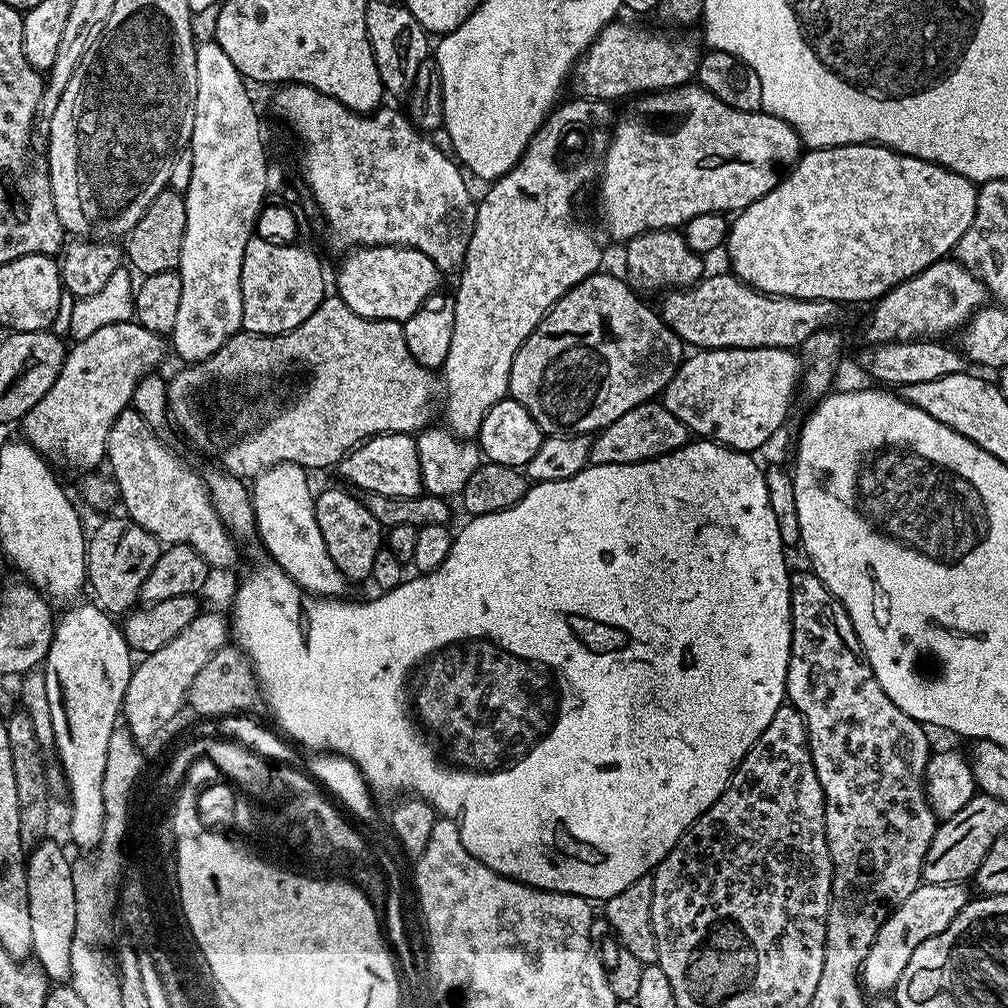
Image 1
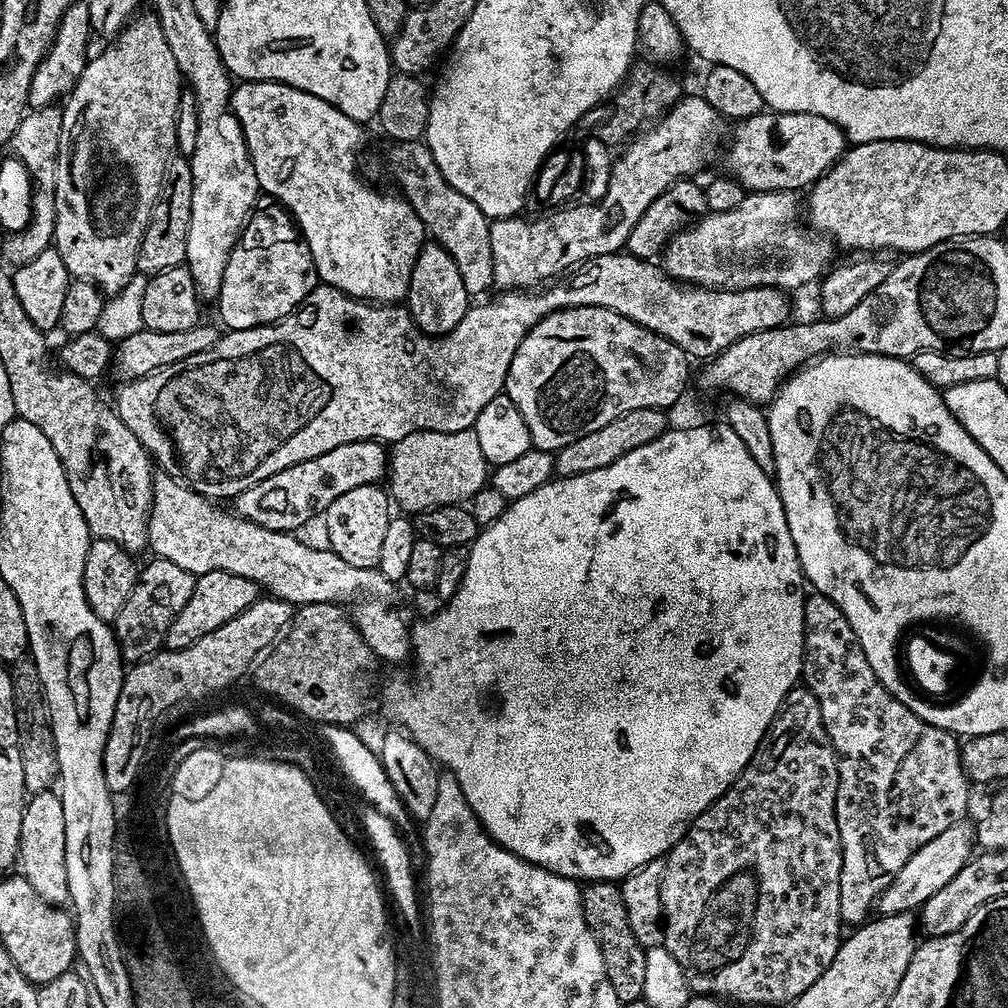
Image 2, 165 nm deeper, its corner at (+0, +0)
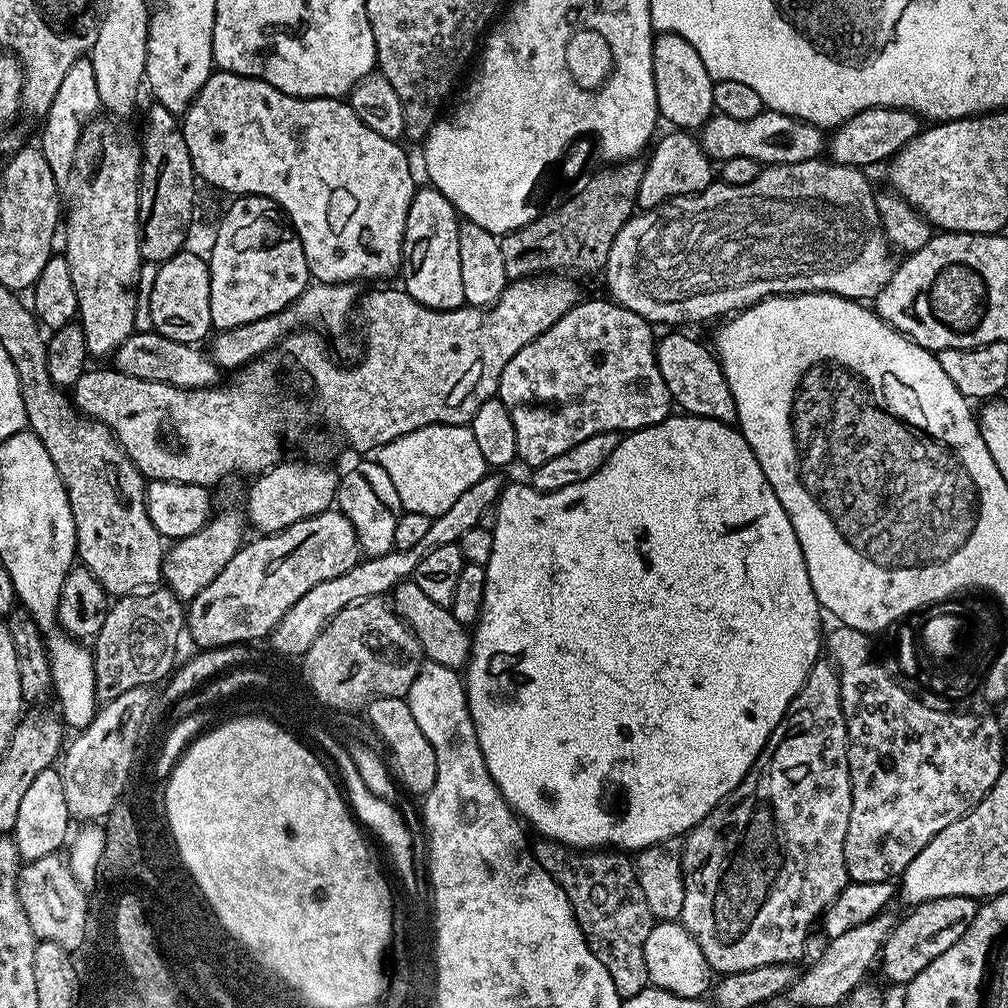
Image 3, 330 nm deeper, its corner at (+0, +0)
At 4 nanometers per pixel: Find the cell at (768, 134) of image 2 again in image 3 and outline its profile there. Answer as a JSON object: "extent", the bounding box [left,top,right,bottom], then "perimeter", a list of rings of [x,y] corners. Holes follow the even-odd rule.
{"extent":[830,108,922,169],"perimeter":[[[867,108],[862,110],[857,116],[851,116],[844,124],[839,125],[830,136],[831,159],[838,164],[845,164],[851,168],[867,169],[867,164],[880,164],[891,161],[893,156],[906,146],[912,138],[922,131],[921,117],[914,112],[907,112],[905,108]]]}

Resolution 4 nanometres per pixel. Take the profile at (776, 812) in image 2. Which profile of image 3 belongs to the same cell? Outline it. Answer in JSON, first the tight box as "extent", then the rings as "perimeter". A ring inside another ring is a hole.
{"extent":[679,658,852,974],"perimeter":[[[827,658],[817,659],[810,670],[806,682],[800,692],[790,702],[786,714],[778,722],[778,726],[770,734],[764,749],[756,755],[752,768],[744,775],[738,787],[730,792],[725,800],[713,812],[706,814],[702,822],[687,833],[684,845],[684,897],[682,898],[682,914],[679,923],[695,938],[709,968],[716,974],[744,972],[755,967],[770,966],[774,963],[796,964],[804,956],[804,947],[808,944],[808,935],[812,927],[817,927],[824,911],[842,894],[842,890],[850,882],[846,870],[846,830],[850,826],[850,806],[852,805],[852,783],[848,769],[848,727],[842,710],[842,694],[840,679],[832,661]]]}

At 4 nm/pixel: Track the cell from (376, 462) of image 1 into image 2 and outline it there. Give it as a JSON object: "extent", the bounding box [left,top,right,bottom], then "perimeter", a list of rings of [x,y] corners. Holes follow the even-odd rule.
{"extent":[234,440,389,533],"perimeter":[[[359,440],[334,446],[334,450],[318,454],[318,458],[298,462],[298,466],[290,466],[240,492],[234,498],[234,511],[237,516],[258,526],[266,526],[266,530],[295,533],[300,530],[296,528],[310,523],[315,516],[317,519],[330,502],[346,494],[346,490],[354,490],[354,486],[380,484],[389,471],[389,457],[389,449],[379,440]]]}

